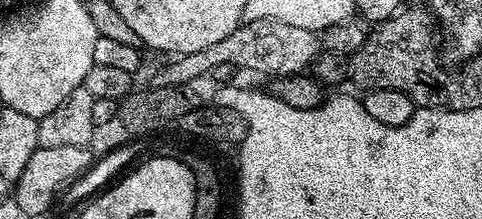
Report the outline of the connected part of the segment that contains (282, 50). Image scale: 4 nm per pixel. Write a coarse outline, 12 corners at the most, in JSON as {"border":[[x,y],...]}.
{"border":[[251,18],[199,52],[179,55],[153,85],[207,77],[221,63],[268,74],[305,73],[317,31]]}

